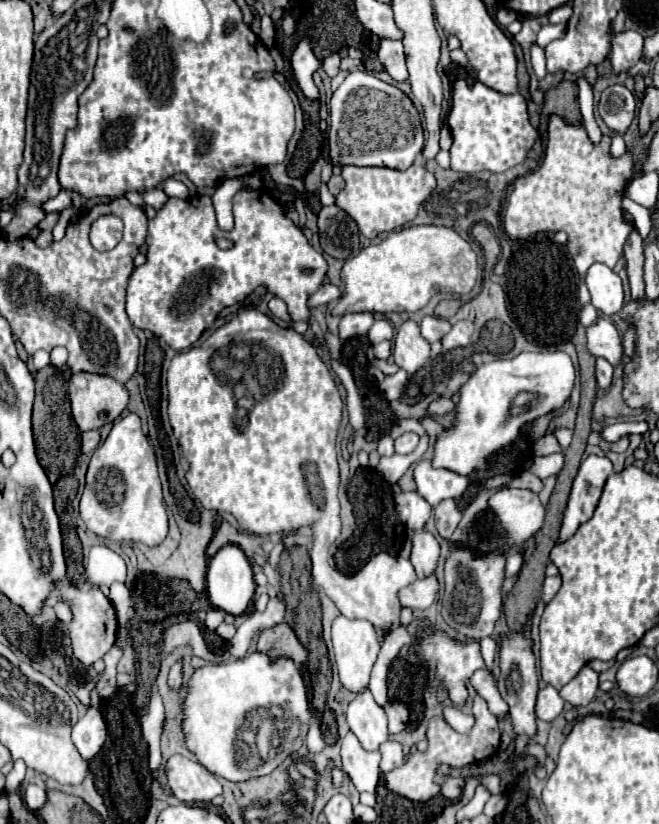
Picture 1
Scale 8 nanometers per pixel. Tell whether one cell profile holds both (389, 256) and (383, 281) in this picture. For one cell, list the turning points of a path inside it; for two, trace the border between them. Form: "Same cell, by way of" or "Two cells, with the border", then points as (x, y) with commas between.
Same cell, by way of (385, 269)

